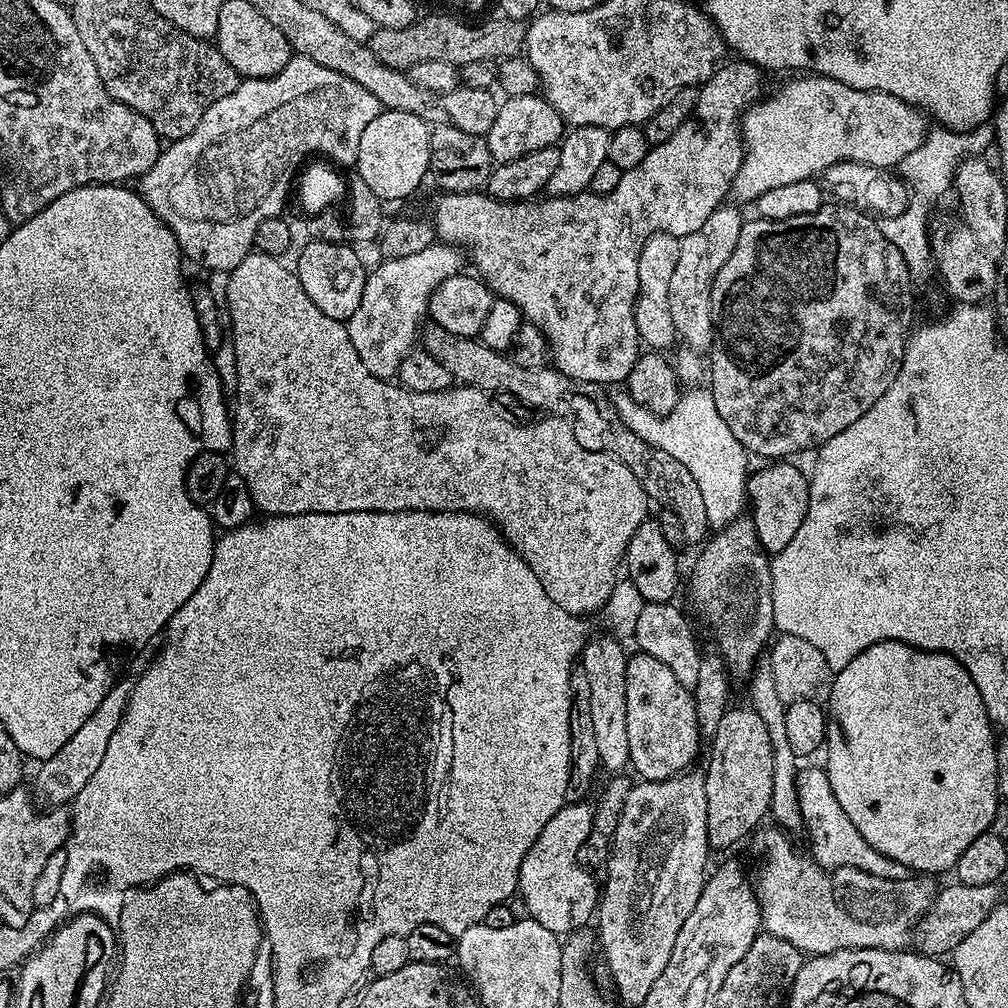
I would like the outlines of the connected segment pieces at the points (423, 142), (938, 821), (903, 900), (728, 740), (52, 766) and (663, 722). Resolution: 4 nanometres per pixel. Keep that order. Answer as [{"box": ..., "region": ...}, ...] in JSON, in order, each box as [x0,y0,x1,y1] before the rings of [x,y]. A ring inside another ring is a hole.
[{"box":[355,110,430,202],"region":[[[382,110],[362,130],[362,142],[358,142],[355,171],[374,190],[382,202],[404,200],[429,175],[430,125],[414,114]]]},{"box":[826,640,1001,873],"region":[[[880,640],[874,646],[862,650],[858,658],[850,662],[840,672],[835,673],[832,682],[832,695],[826,701],[827,711],[834,727],[829,731],[826,741],[828,764],[826,771],[830,778],[830,786],[834,790],[834,798],[846,810],[850,822],[858,826],[858,832],[866,838],[869,846],[875,850],[877,857],[893,860],[904,868],[913,868],[913,873],[944,872],[955,869],[958,858],[962,858],[966,846],[974,842],[983,832],[989,831],[995,808],[1001,802],[998,790],[998,762],[996,761],[996,746],[998,736],[992,733],[994,722],[988,716],[982,694],[978,686],[970,678],[970,674],[956,657],[949,652],[928,652],[924,648],[915,648],[903,640]]]},{"box":[758,844,934,956],"region":[[[792,844],[787,847],[778,845],[774,853],[774,859],[772,860],[771,872],[767,872],[762,880],[764,889],[761,887],[758,892],[762,901],[762,924],[766,929],[767,935],[782,938],[786,942],[790,942],[794,945],[798,951],[811,954],[812,956],[828,956],[831,952],[840,952],[844,948],[881,948],[887,952],[894,952],[903,949],[905,945],[909,943],[913,924],[920,919],[920,916],[926,911],[928,905],[931,904],[934,899],[934,888],[931,888],[931,886],[924,881],[927,879],[924,878],[912,878],[916,880],[891,880],[888,876],[880,876],[881,874],[877,874],[876,872],[862,872],[859,868],[836,868],[834,874],[836,874],[836,877],[828,876],[832,874],[829,874],[825,869],[821,868],[820,865],[811,858],[805,858],[805,860],[803,860],[803,858],[796,853]]]},{"box":[703,707,774,849],"region":[[[729,707],[710,740],[712,753],[708,770],[703,773],[706,790],[706,822],[709,849],[732,848],[740,839],[748,838],[761,827],[763,816],[769,815],[774,790],[774,750],[766,722],[758,718],[756,709]]]},{"box":[35,679,133,805],"region":[[[131,679],[123,680],[112,685],[106,698],[102,698],[102,706],[98,706],[98,710],[94,710],[94,714],[90,714],[90,718],[86,718],[86,722],[82,722],[78,734],[74,734],[74,738],[70,738],[70,742],[66,742],[66,746],[62,746],[62,750],[58,750],[58,754],[54,754],[37,767],[40,769],[36,772],[37,797],[35,796],[35,799],[37,801],[40,799],[44,803],[41,805],[67,805],[76,797],[78,790],[82,790],[82,786],[86,786],[86,782],[90,782],[94,770],[98,770],[98,765],[102,763],[102,754],[106,754],[106,746],[110,742],[111,736],[114,735],[114,730],[120,725],[120,719],[124,717],[128,696],[132,692],[133,681]]]},{"box":[626,650,702,781],"region":[[[639,650],[633,651],[629,655],[628,665],[626,666],[626,735],[630,738],[630,768],[641,781],[670,779],[683,773],[685,770],[691,769],[693,767],[692,759],[699,754],[700,743],[702,743],[693,693],[686,686],[682,686],[682,682],[678,682],[678,678],[674,678],[672,671],[664,663],[658,662],[658,658],[654,658],[650,654]]]}]

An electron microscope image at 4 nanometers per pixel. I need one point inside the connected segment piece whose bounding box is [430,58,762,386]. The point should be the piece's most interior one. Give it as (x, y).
(571, 266)

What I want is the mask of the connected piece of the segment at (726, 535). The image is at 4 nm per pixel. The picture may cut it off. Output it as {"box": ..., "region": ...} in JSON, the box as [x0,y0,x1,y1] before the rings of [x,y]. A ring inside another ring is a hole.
{"box":[692,514,775,669],"region":[[[741,514],[725,528],[719,529],[703,545],[696,569],[692,572],[692,608],[698,619],[706,616],[708,592],[720,596],[712,600],[708,608],[713,612],[712,620],[720,624],[720,637],[716,640],[715,651],[724,658],[729,669],[740,668],[744,660],[752,660],[760,651],[769,647],[774,636],[775,591],[772,586],[772,566],[765,549],[760,544],[756,523],[748,514]]]}

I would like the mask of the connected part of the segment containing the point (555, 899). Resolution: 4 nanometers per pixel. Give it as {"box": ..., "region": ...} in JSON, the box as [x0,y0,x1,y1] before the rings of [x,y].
{"box":[519,803,598,934],"region":[[[565,803],[563,808],[542,826],[542,834],[530,846],[520,867],[519,899],[524,899],[527,915],[538,926],[557,934],[576,932],[588,919],[593,919],[598,908],[598,884],[591,871],[578,859],[578,850],[592,829],[591,803]]]}

